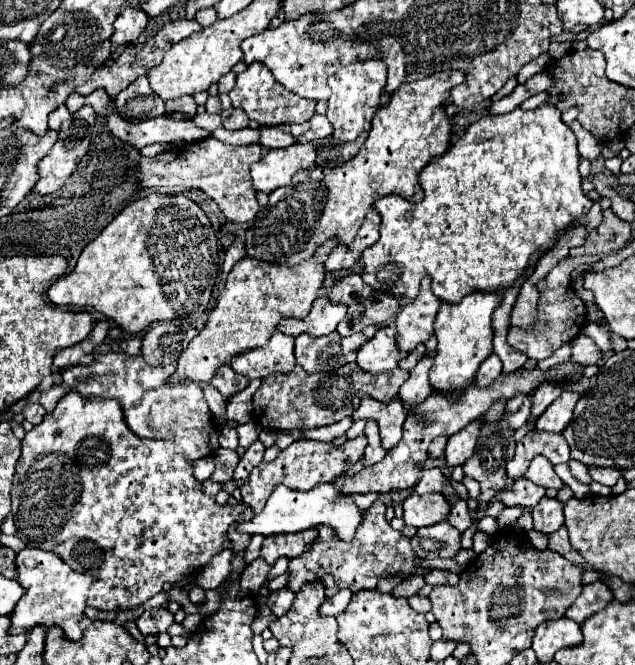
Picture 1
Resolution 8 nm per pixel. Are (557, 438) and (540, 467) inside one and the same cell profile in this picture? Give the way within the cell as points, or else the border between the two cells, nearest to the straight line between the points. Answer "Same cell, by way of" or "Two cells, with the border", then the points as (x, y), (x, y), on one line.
Two cells, with the border (524, 478), (524, 474), (527, 472), (528, 466), (531, 464), (531, 461), (537, 455), (543, 455), (543, 457), (546, 457), (554, 466)

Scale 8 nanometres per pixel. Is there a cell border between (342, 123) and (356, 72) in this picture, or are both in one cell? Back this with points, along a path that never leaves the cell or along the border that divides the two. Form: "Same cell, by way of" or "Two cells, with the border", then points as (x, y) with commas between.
Same cell, by way of (351, 98)

